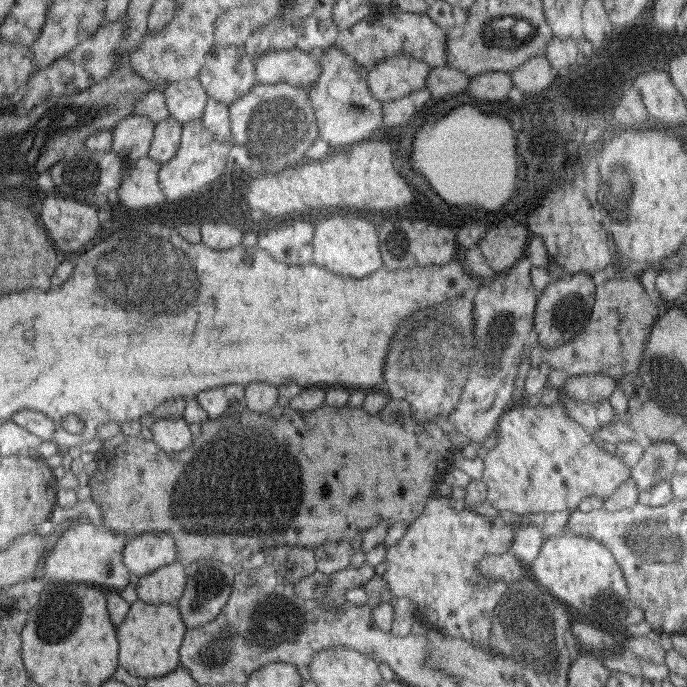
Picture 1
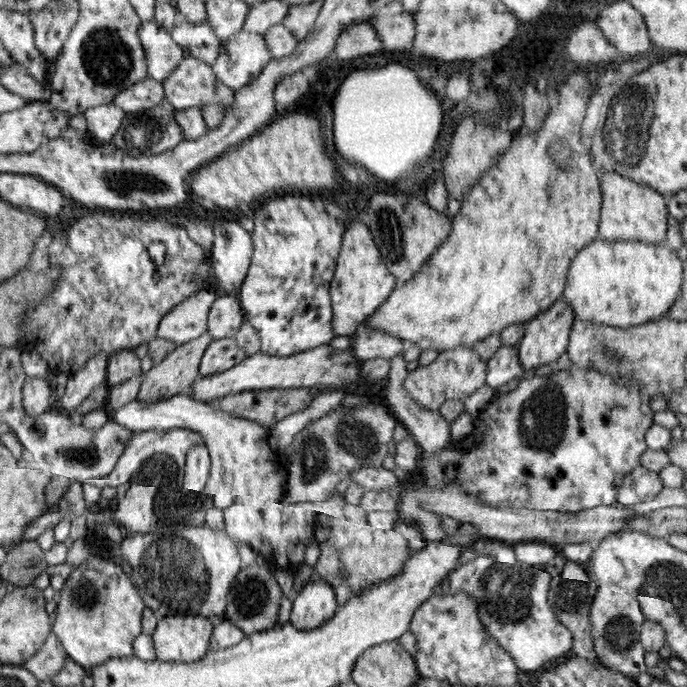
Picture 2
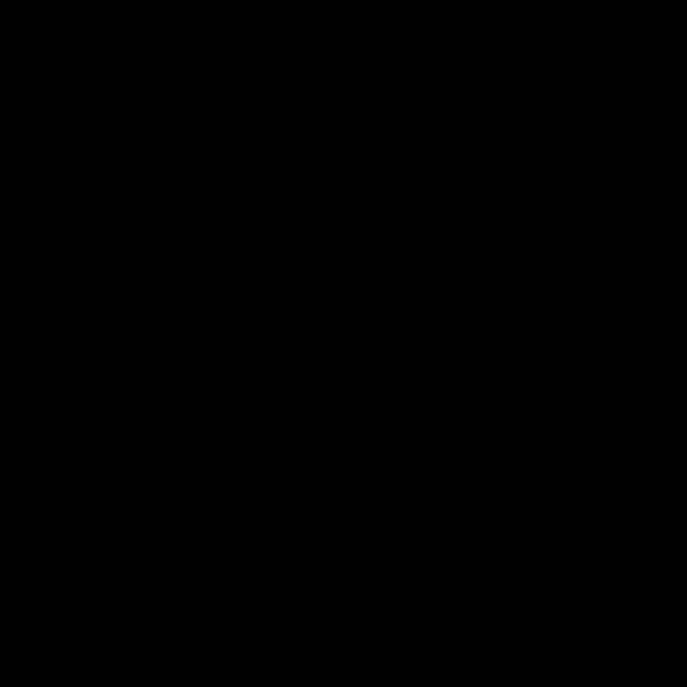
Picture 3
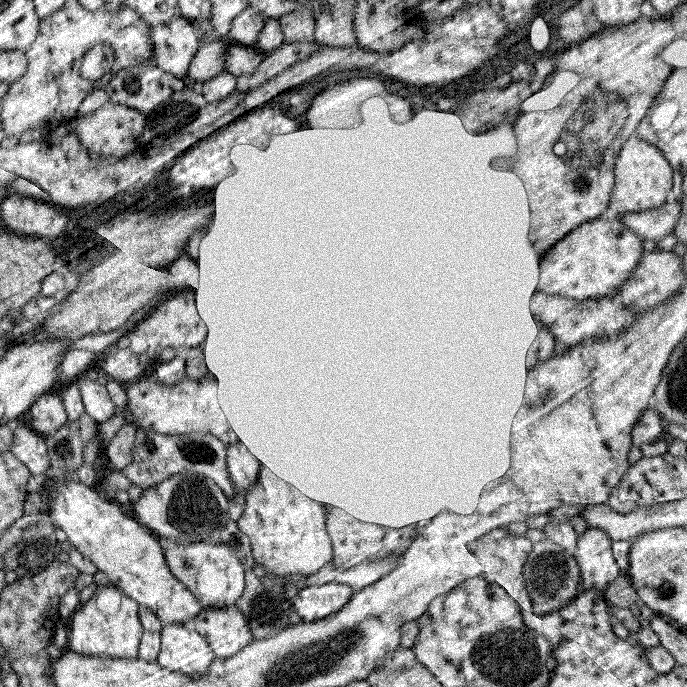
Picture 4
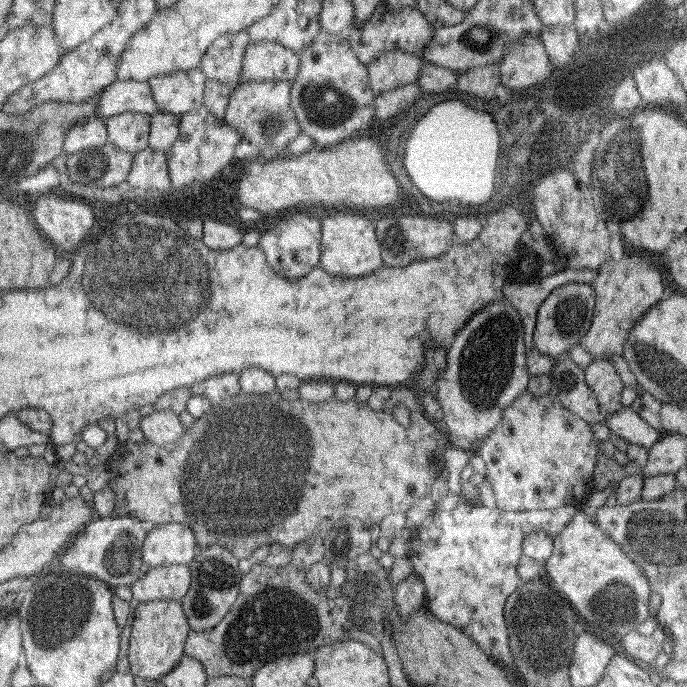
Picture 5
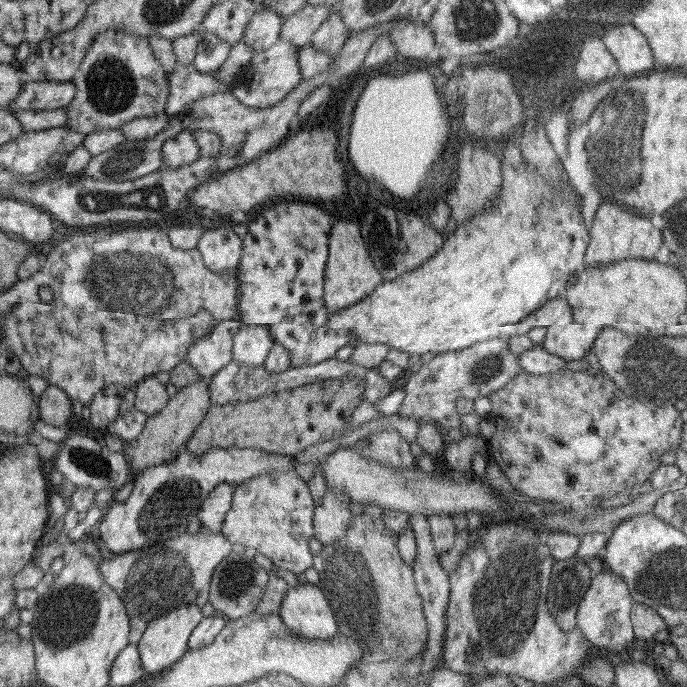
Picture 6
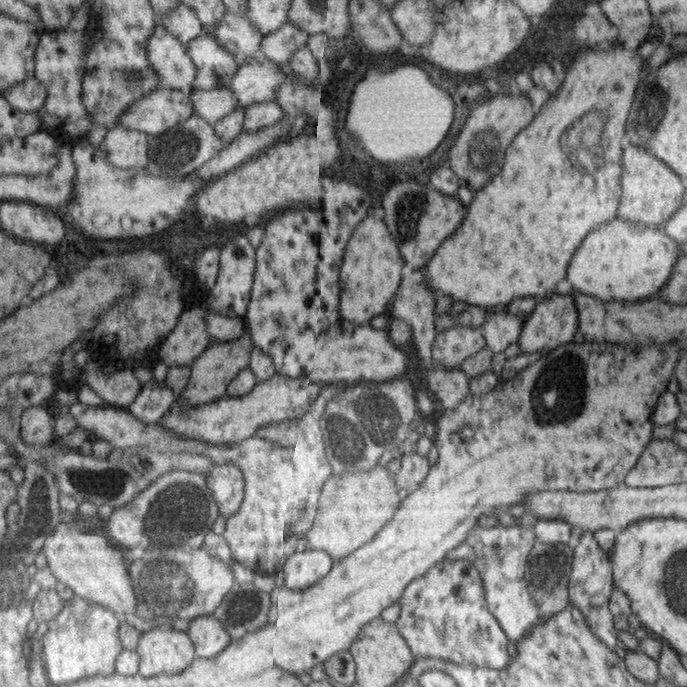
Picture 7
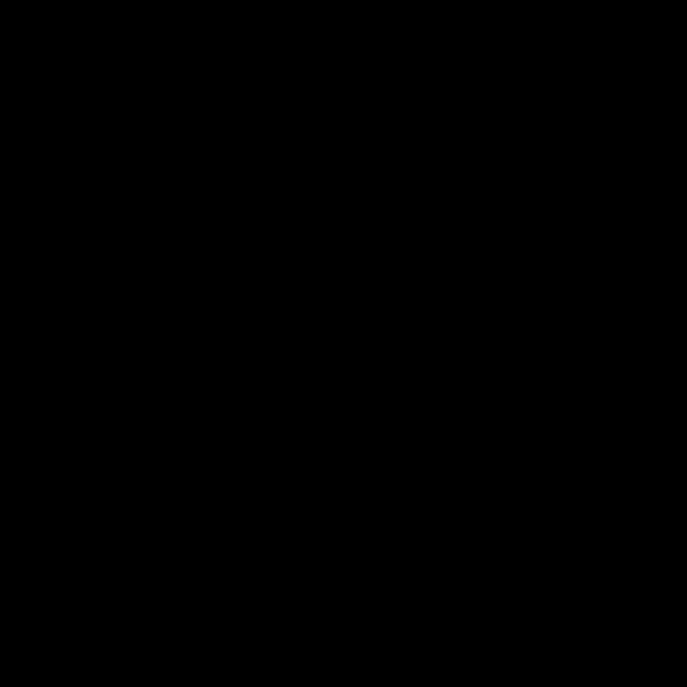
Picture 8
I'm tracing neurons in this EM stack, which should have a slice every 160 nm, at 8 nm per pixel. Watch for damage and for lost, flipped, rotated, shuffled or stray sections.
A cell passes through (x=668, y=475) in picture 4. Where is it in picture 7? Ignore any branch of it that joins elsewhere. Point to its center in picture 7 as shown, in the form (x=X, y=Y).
(x=663, y=464)

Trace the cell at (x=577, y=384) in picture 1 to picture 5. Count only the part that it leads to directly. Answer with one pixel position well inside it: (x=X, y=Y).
(x=601, y=376)

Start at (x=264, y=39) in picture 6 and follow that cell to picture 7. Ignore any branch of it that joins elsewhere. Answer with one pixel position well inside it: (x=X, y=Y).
(x=237, y=34)

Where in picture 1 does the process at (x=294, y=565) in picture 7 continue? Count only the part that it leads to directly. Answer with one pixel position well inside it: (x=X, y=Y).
(x=275, y=684)

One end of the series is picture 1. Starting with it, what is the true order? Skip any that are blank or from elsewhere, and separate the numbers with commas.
1, 5, 6, 2, 7, 4

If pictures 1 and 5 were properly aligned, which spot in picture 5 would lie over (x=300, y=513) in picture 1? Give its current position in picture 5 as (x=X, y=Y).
(x=300, y=513)

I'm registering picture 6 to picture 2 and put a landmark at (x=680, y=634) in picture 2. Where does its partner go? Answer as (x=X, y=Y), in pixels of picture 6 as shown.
(x=669, y=609)

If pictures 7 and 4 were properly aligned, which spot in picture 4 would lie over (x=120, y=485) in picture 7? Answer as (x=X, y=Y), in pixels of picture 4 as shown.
(x=136, y=473)

